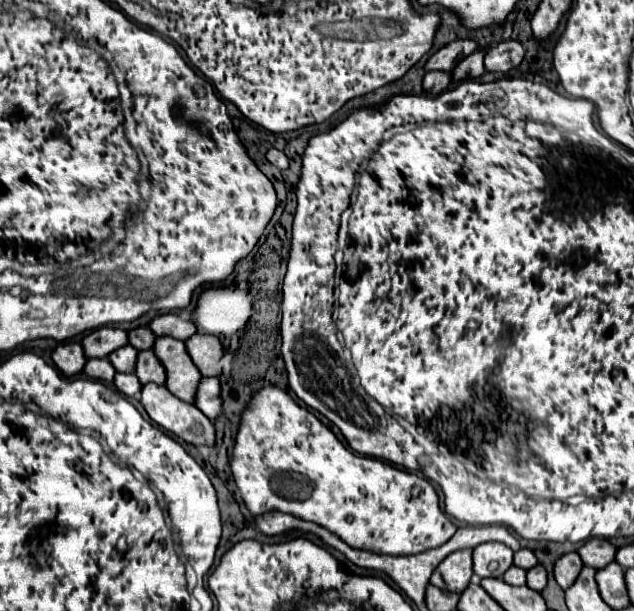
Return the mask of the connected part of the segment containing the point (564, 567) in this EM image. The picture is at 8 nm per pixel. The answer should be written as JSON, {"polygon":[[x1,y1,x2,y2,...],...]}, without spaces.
{"polygon":[[565,553,557,563,555,563,555,581,559,583,559,587,567,589,569,585,573,585,573,581,577,579,577,573,581,573,583,569,583,561,577,553]]}

